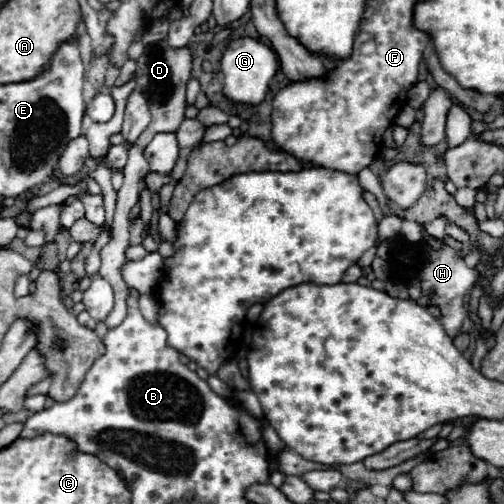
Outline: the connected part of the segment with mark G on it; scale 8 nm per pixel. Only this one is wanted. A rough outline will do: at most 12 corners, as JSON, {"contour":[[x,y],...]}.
{"contour":[[240,37],[222,53],[224,95],[258,105],[278,69],[276,53]]}

